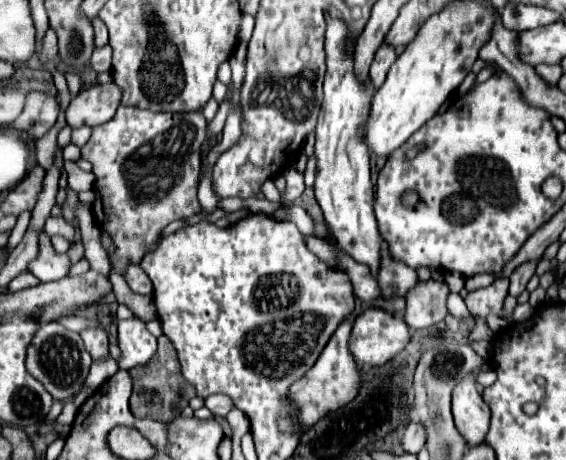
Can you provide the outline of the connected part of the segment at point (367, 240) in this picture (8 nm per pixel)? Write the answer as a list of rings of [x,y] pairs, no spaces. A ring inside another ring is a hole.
[[[326,16],[326,80],[324,80],[324,102],[316,124],[316,200],[324,212],[324,220],[338,246],[348,252],[356,262],[366,264],[372,276],[378,276],[382,256],[382,234],[372,210],[374,186],[370,182],[370,156],[368,148],[356,140],[356,128],[364,120],[368,100],[374,96],[372,82],[362,82],[354,72],[354,48],[356,36],[350,32],[346,22],[338,22]]]

